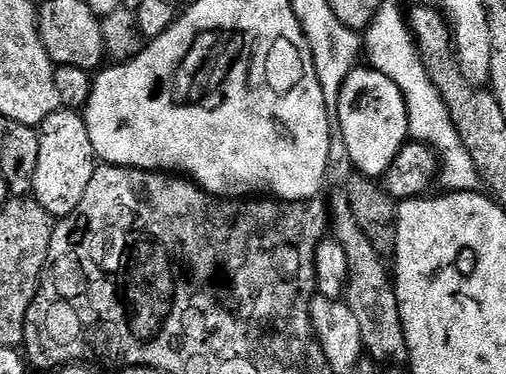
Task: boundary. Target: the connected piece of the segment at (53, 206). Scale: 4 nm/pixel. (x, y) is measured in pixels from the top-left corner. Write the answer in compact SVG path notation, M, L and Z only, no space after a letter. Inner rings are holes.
M58 109L42 121L38 138L40 163L36 163L32 197L50 212L51 217L61 219L80 207L80 199L84 199L84 191L88 191L88 183L92 183L96 168L94 148L88 135L85 116L73 109Z

